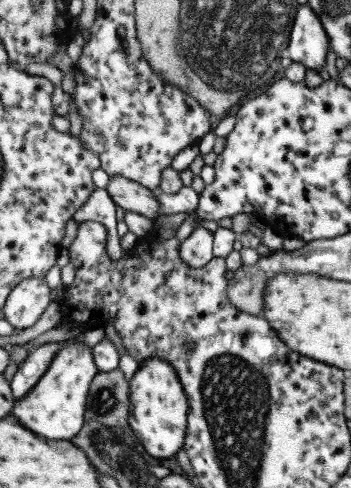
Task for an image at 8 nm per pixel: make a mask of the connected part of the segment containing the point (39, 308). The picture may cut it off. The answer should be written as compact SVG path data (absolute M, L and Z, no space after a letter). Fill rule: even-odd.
M27 278L10 291L1 310L3 318L15 329L30 328L51 303L51 294L44 278Z

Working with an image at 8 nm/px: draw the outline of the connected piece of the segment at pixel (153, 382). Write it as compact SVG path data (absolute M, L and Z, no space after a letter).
M160 359L144 360L134 378L130 379L129 398L129 429L146 452L160 460L176 456L186 438L189 400L172 364Z

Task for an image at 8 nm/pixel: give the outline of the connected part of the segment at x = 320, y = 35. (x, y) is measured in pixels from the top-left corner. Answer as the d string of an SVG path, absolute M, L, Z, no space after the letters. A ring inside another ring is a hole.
M300 5L294 21L287 49L292 62L300 62L306 68L318 71L326 64L330 47L327 32L310 6Z

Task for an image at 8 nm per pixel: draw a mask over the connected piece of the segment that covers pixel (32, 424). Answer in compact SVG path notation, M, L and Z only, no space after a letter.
M82 341L62 345L46 373L22 400L15 402L10 414L32 432L50 440L74 439L84 425L90 384L98 375L92 354L92 349Z

